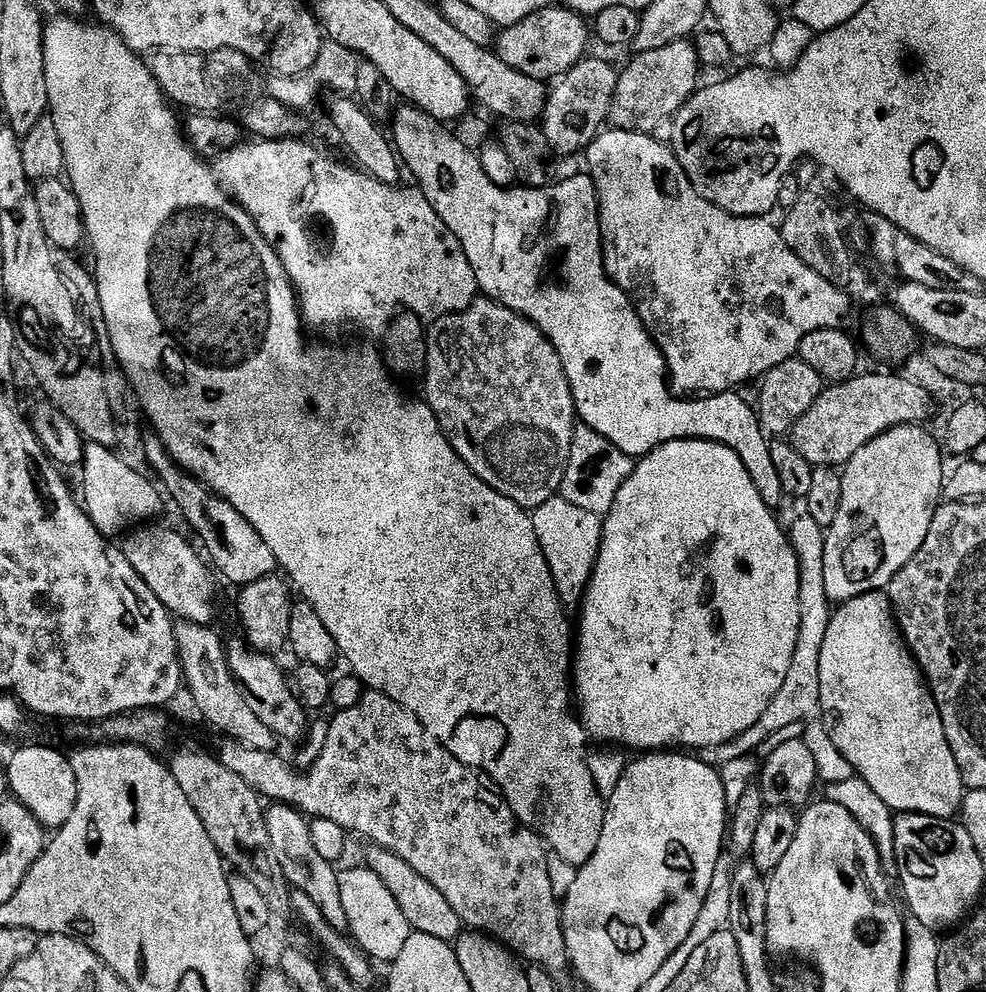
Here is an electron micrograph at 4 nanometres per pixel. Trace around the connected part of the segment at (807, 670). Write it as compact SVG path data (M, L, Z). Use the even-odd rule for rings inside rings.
M804 618L800 621L799 638L796 643L795 656L792 659L790 670L787 672L786 682L782 684L782 690L771 702L768 710L763 712L762 718L750 728L750 730L743 732L739 736L737 743L739 755L749 756L758 752L758 748L762 747L772 736L800 721L806 716L810 715L813 710L817 711L820 705L820 688L819 685L812 685L810 691L806 686L808 682L808 675L813 675L813 668L816 666L822 642L825 641L826 630L829 628L831 618Z

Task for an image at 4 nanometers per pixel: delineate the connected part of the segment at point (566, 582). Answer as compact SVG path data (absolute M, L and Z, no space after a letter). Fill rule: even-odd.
M563 498L535 509L531 513L531 518L536 531L536 540L540 543L556 590L582 590L578 582L585 580L589 584L592 581L592 572L596 569L596 559L600 553L600 537L604 534L603 523L594 514L575 508Z

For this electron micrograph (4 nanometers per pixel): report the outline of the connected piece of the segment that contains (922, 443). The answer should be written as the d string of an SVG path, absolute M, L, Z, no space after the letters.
M896 426L891 430L871 440L866 446L862 446L862 450L858 450L858 454L854 454L854 458L850 458L848 464L843 465L842 475L840 477L840 505L838 506L838 514L834 518L834 522L826 529L824 537L824 564L825 570L830 570L830 566L838 566L842 570L842 560L848 560L848 544L862 544L866 540L874 540L876 536L882 540L882 544L888 544L886 548L886 564L894 564L894 575L898 573L914 558L914 554L918 554L918 550L926 542L928 531L932 525L932 519L936 513L936 508L942 502L942 493L945 491L944 484L944 460L940 457L942 448L935 444L926 433L923 432L923 427L920 426Z

